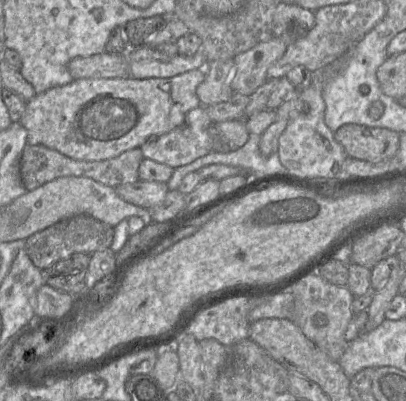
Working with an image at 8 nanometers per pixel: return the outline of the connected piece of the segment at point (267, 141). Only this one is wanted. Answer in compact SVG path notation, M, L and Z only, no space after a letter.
M296 89L295 95L289 97L277 108L275 121L261 134L259 150L262 155L268 156L274 152L278 153L279 137L286 129L293 110L303 111L300 93Z

